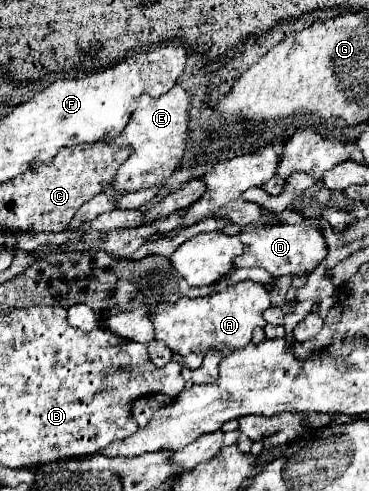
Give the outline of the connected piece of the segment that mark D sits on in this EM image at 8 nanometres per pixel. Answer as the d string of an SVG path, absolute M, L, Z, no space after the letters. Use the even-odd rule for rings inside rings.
M259 225L247 227L247 231L243 231L239 237L247 251L245 255L237 257L235 267L263 267L273 277L309 275L327 255L327 243L321 227L317 225Z

